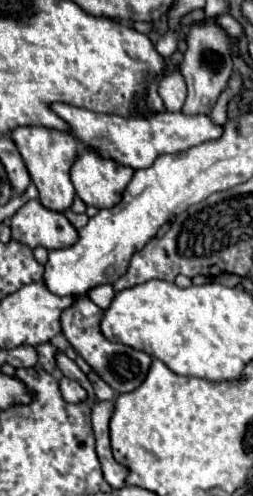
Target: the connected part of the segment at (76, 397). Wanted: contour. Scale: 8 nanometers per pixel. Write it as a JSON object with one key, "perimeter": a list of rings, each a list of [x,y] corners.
{"perimeter":[[[62,377],[62,381],[60,381],[60,391],[62,391],[62,397],[68,403],[82,403],[82,401],[88,399],[86,389],[82,385],[78,385],[76,381],[66,379],[66,377]]]}

